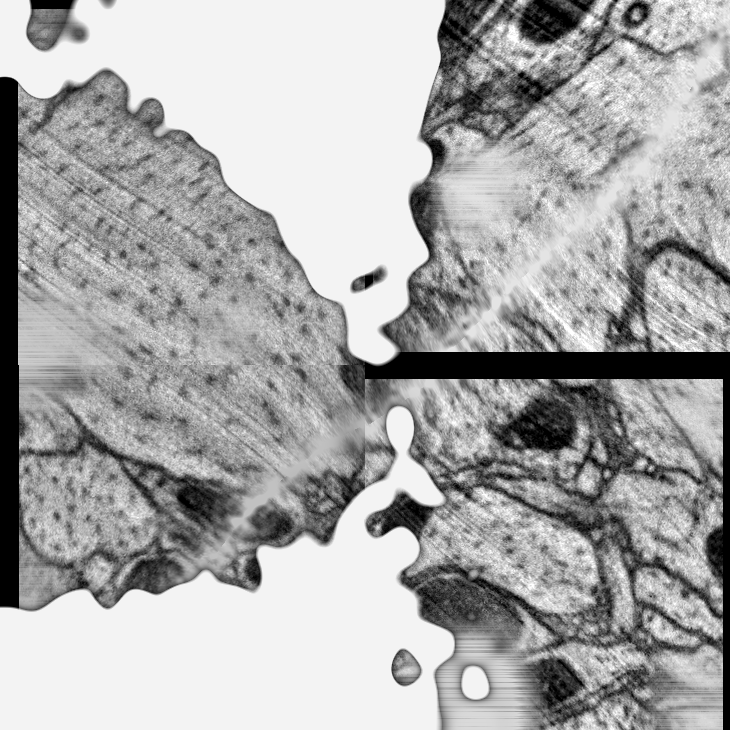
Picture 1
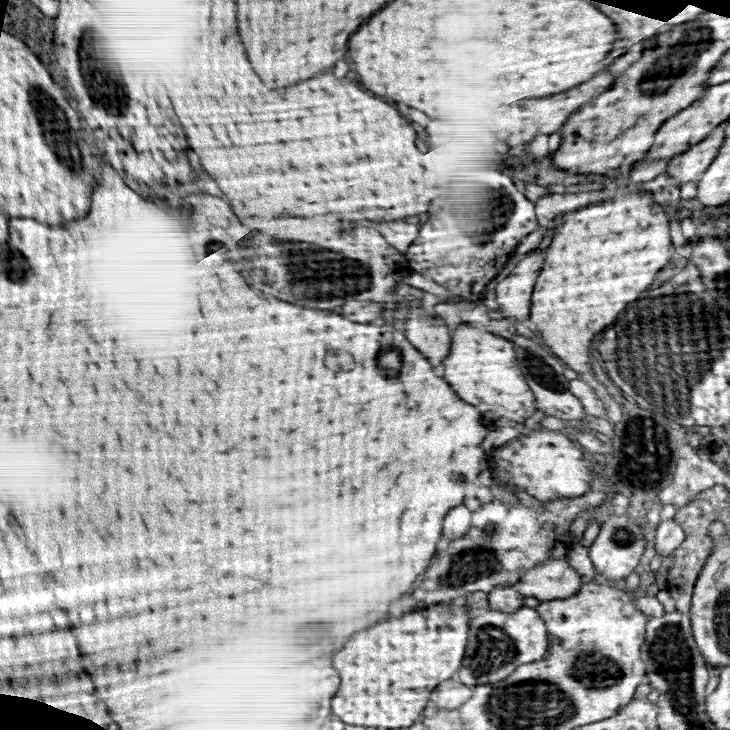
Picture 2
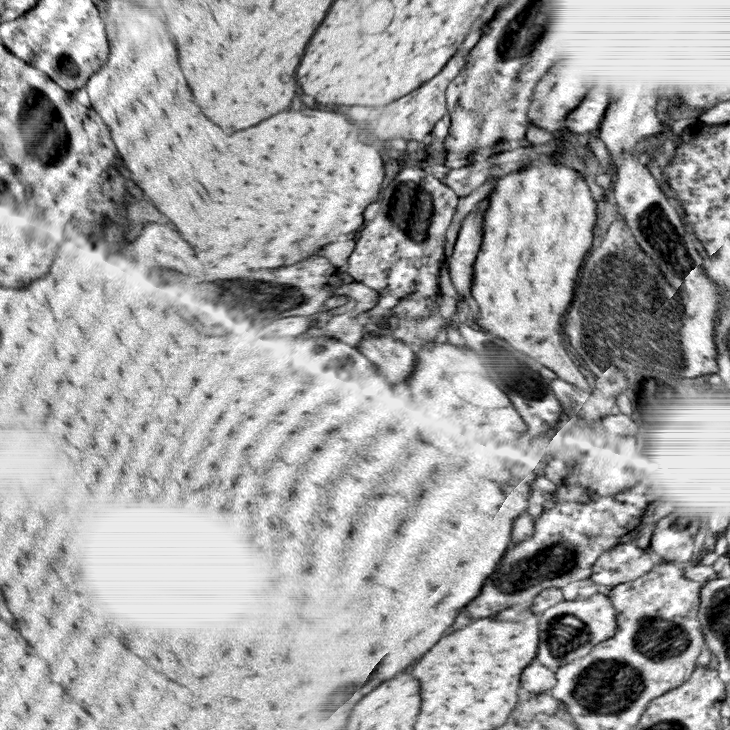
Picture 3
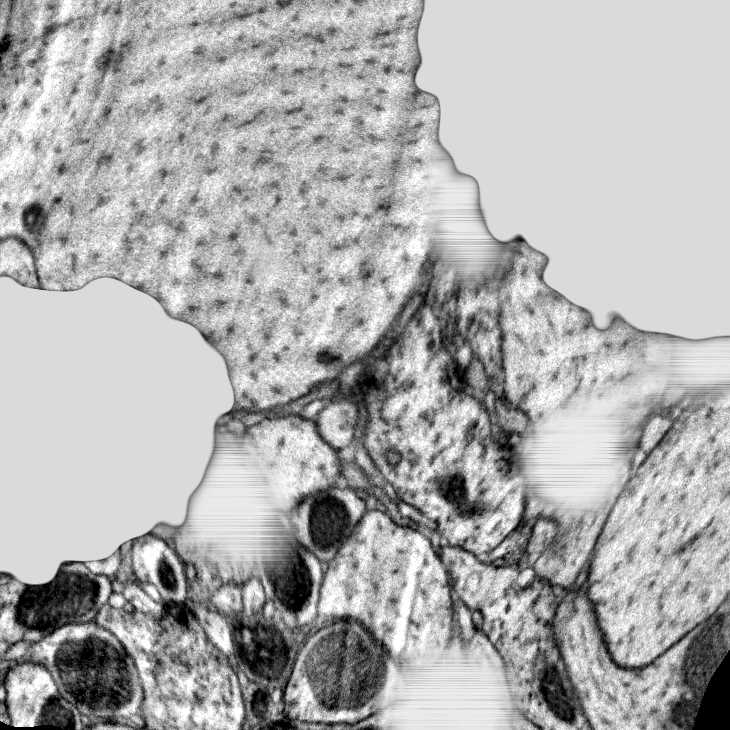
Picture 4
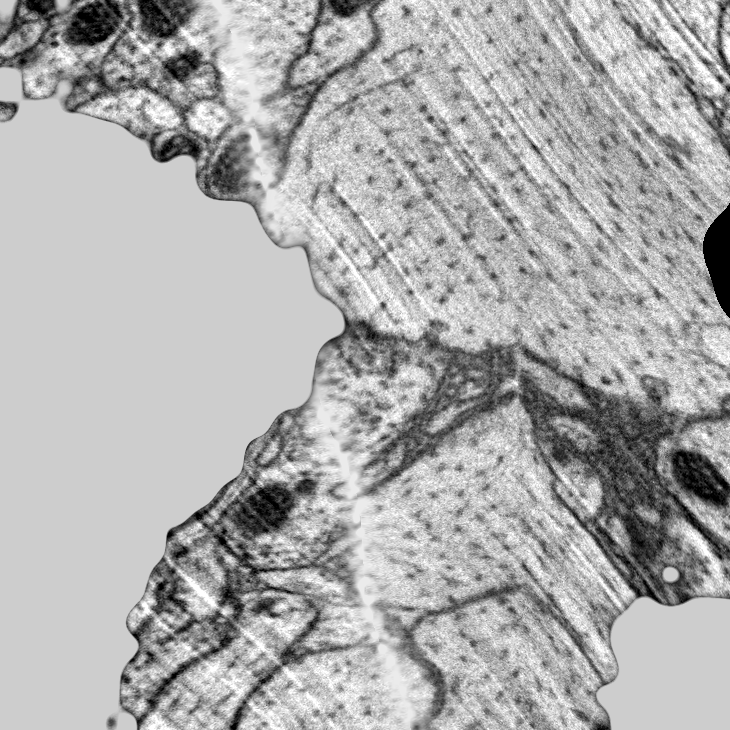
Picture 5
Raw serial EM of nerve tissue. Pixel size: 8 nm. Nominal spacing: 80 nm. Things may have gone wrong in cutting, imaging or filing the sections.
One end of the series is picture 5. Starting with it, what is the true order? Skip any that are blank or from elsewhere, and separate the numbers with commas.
5, 4, 1, 3, 2

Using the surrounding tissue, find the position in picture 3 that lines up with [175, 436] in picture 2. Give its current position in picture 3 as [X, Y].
[160, 496]

